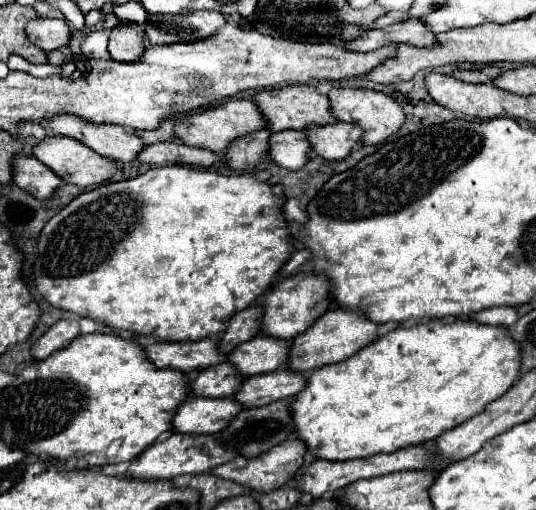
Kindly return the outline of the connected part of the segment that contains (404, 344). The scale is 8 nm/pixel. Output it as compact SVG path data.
M429 320L411 328L395 328L379 336L351 358L339 364L317 368L307 386L291 400L291 418L295 434L305 442L307 452L329 462L389 454L407 446L423 444L437 438L443 430L483 412L483 408L503 396L519 378L519 348L507 338L503 326L483 326L473 320Z

